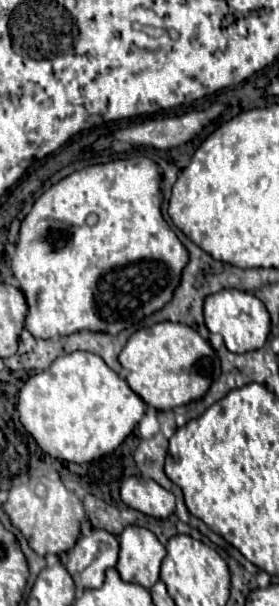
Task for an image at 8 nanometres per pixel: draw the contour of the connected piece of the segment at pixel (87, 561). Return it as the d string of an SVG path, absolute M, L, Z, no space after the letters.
M95 528L87 536L79 536L77 544L69 550L69 560L67 560L67 570L69 570L71 578L75 580L75 586L79 590L103 586L105 570L113 568L117 564L117 554L119 554L119 540L115 534L111 534L107 530Z

